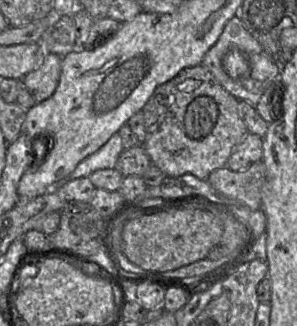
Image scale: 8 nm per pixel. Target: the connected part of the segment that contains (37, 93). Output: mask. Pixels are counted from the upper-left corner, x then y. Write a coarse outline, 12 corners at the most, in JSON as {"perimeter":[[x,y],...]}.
{"perimeter":[[47,52],[41,66],[21,79],[35,103],[48,99],[62,59]]}

